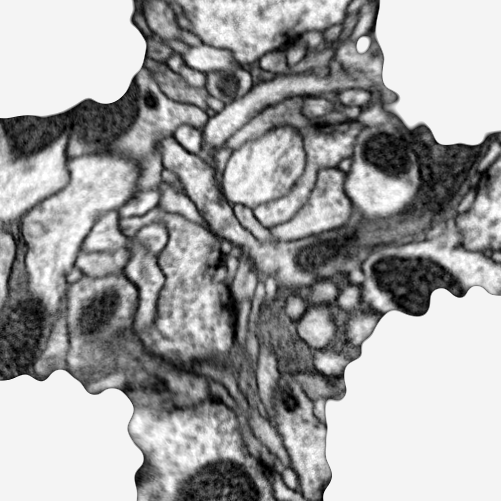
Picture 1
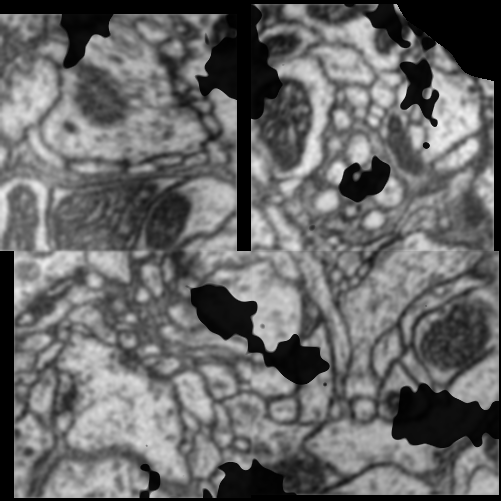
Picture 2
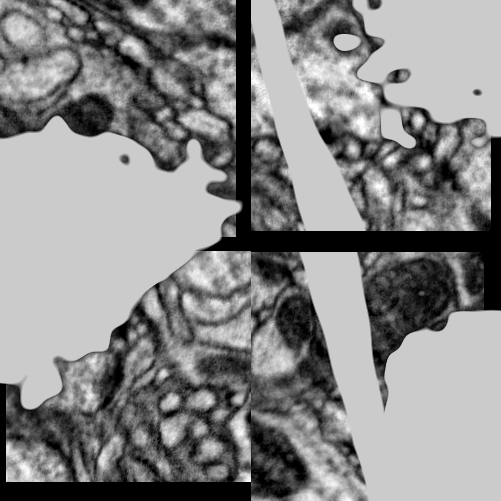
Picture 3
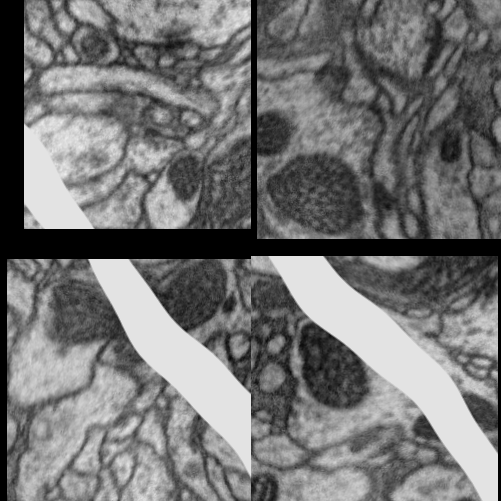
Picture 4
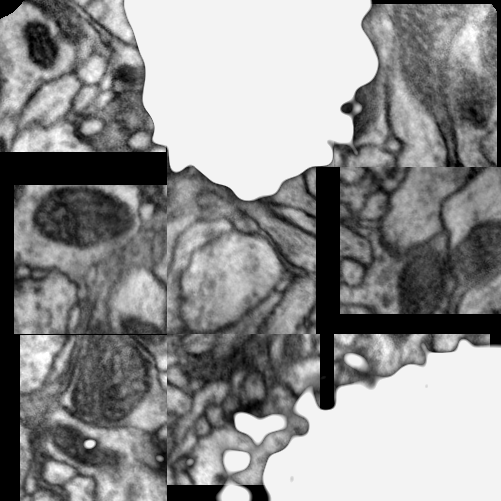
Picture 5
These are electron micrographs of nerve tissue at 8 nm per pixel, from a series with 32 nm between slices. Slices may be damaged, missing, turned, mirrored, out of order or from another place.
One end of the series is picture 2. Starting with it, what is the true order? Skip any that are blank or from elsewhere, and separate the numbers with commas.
2, 5, 3, 1, 4

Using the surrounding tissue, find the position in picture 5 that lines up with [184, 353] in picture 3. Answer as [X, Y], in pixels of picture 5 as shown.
[194, 189]

